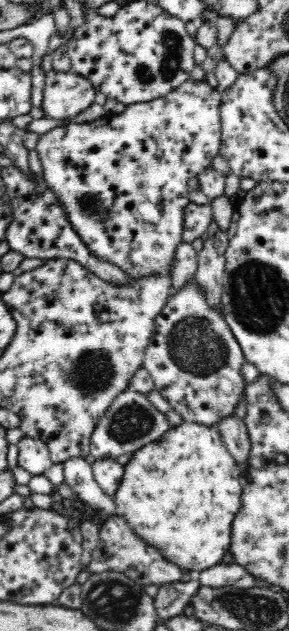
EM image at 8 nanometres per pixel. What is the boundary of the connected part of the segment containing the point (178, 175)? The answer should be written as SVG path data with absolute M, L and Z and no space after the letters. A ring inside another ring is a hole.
M190 77L173 91L169 91L167 95L153 99L153 101L145 101L145 103L133 103L127 105L126 109L117 114L111 114L107 117L99 118L90 122L73 123L69 122L64 126L57 126L50 131L39 135L36 145L39 154L43 173L41 177L49 188L55 192L55 196L62 202L63 210L67 214L67 220L71 222L73 230L81 236L83 243L93 252L93 255L115 264L131 279L140 278L141 276L154 276L168 272L173 269L175 251L177 246L183 242L182 233L184 230L183 214L184 209L189 205L189 189L187 181L191 177L197 177L200 171L211 167L211 160L220 153L221 126L220 126L220 105L222 90L218 87L211 87L206 81L193 81Z

